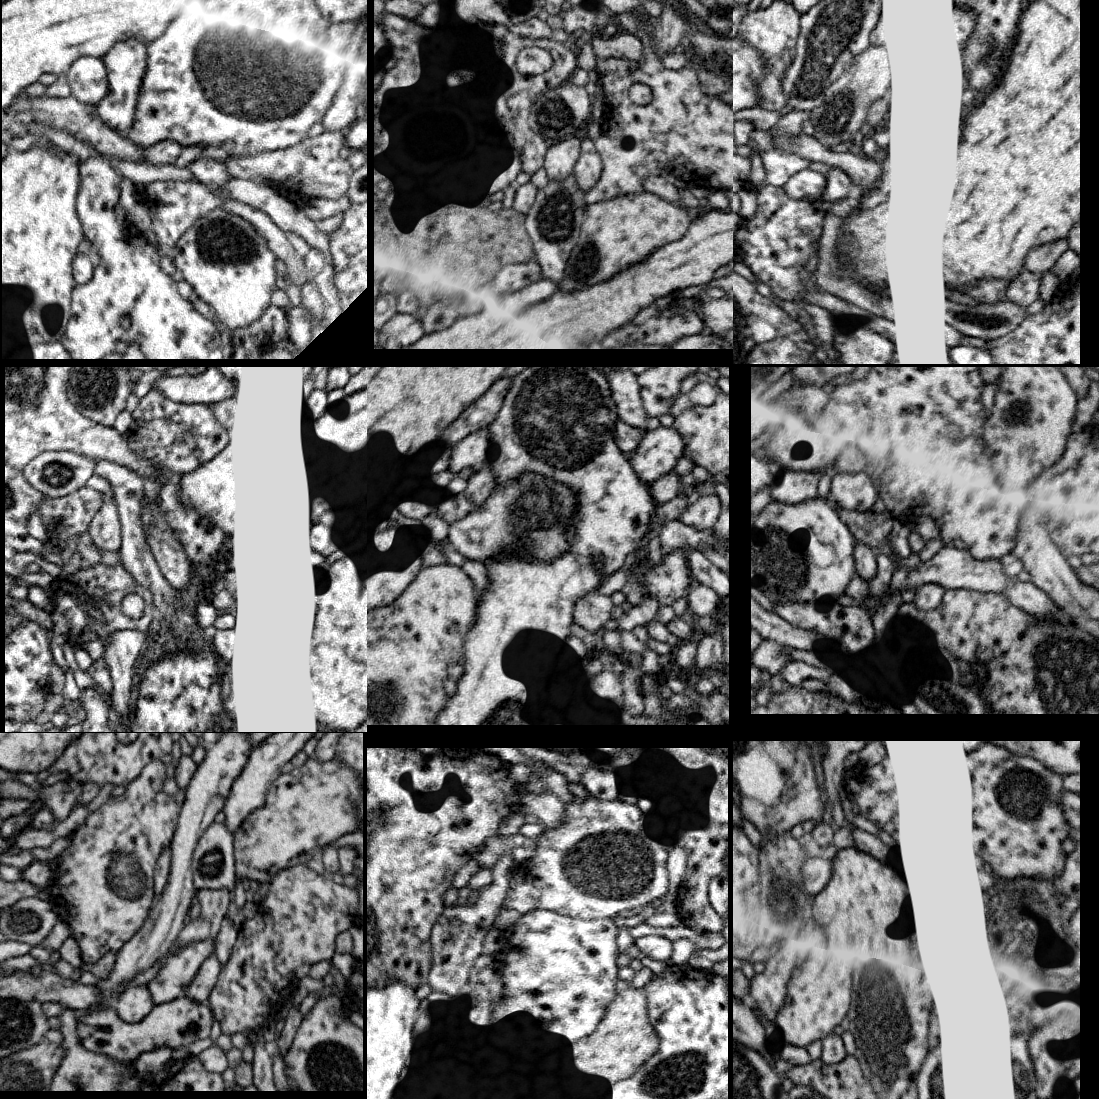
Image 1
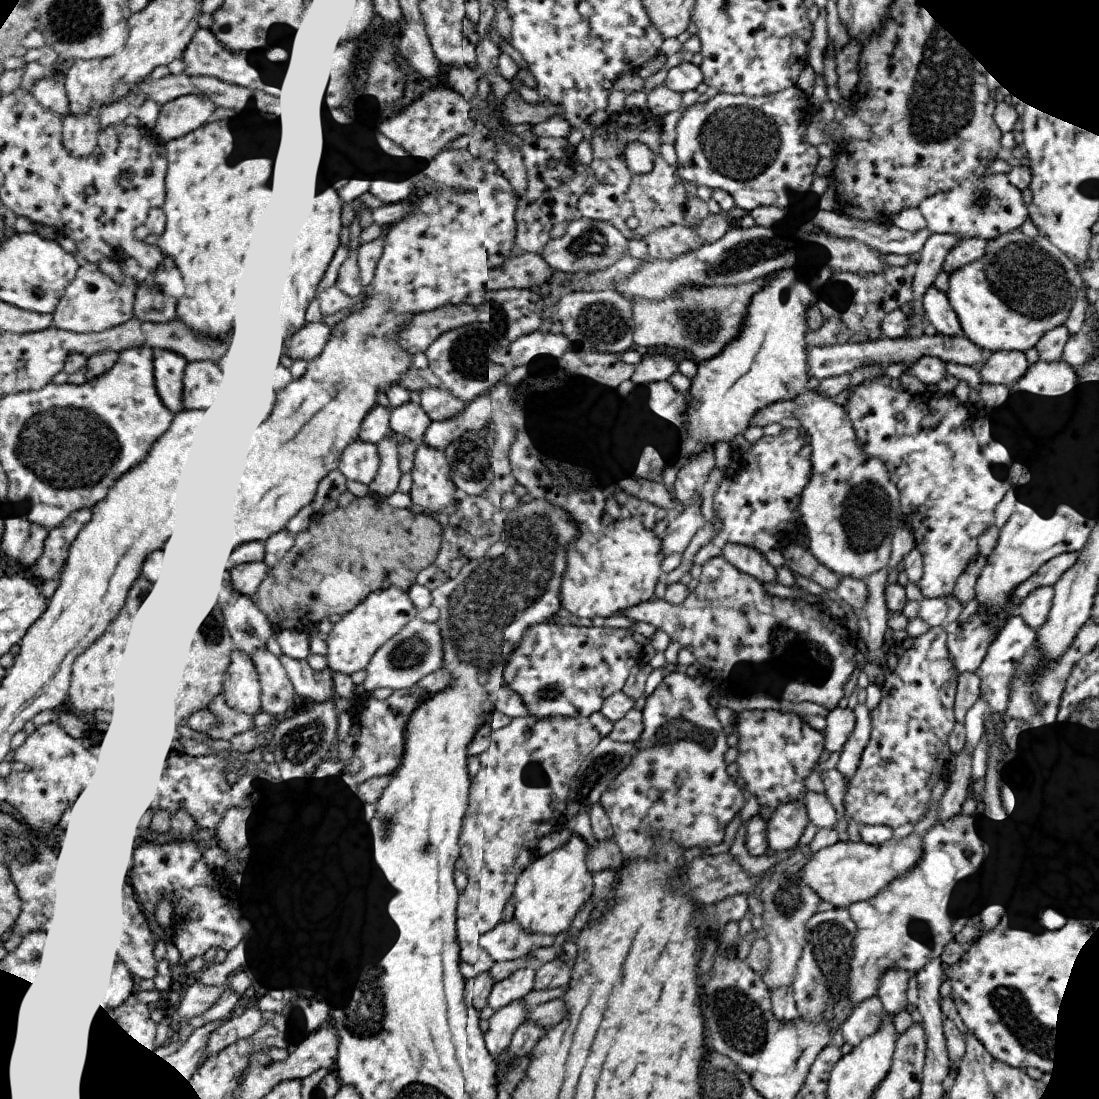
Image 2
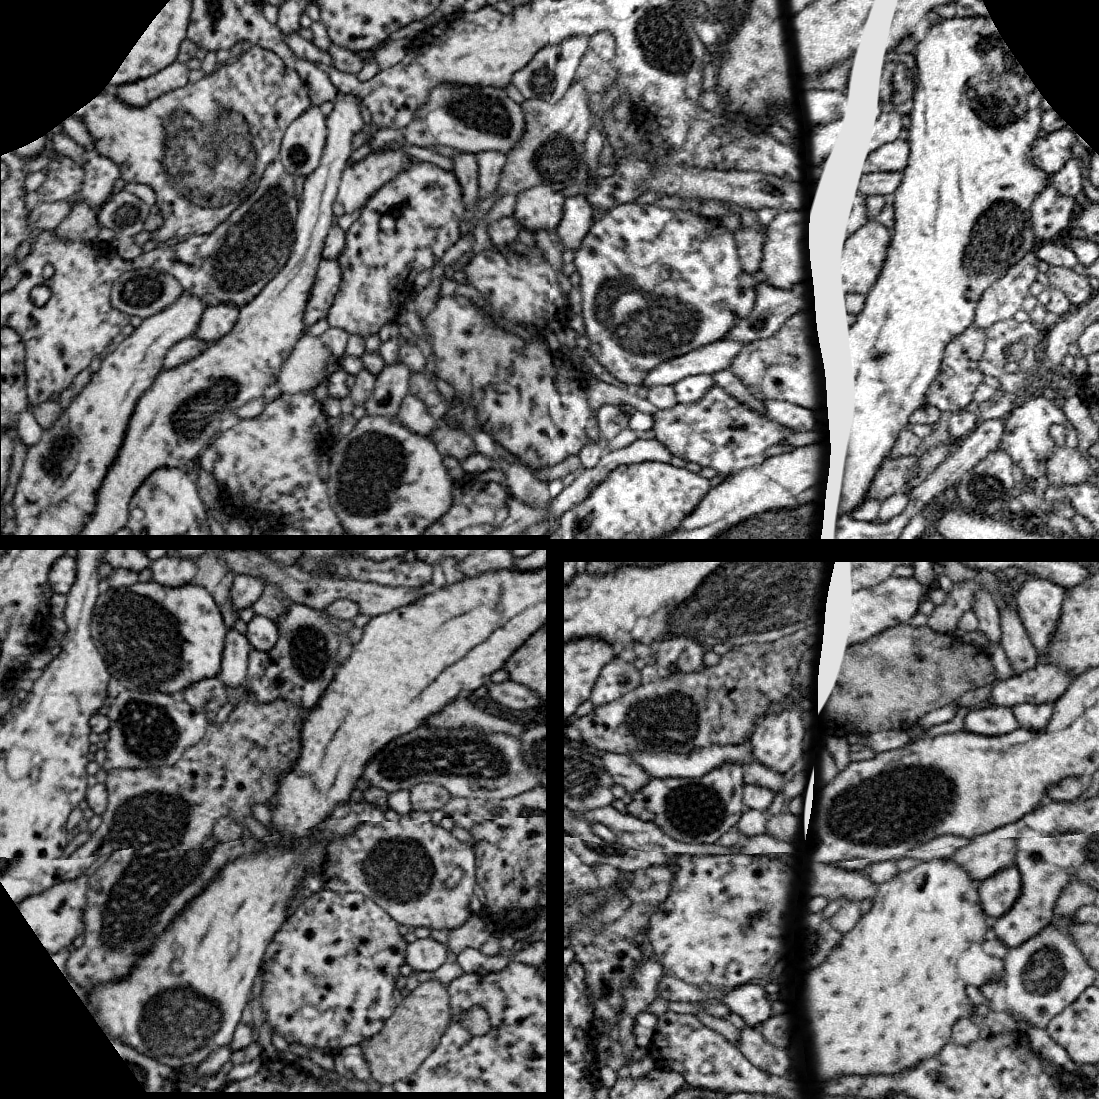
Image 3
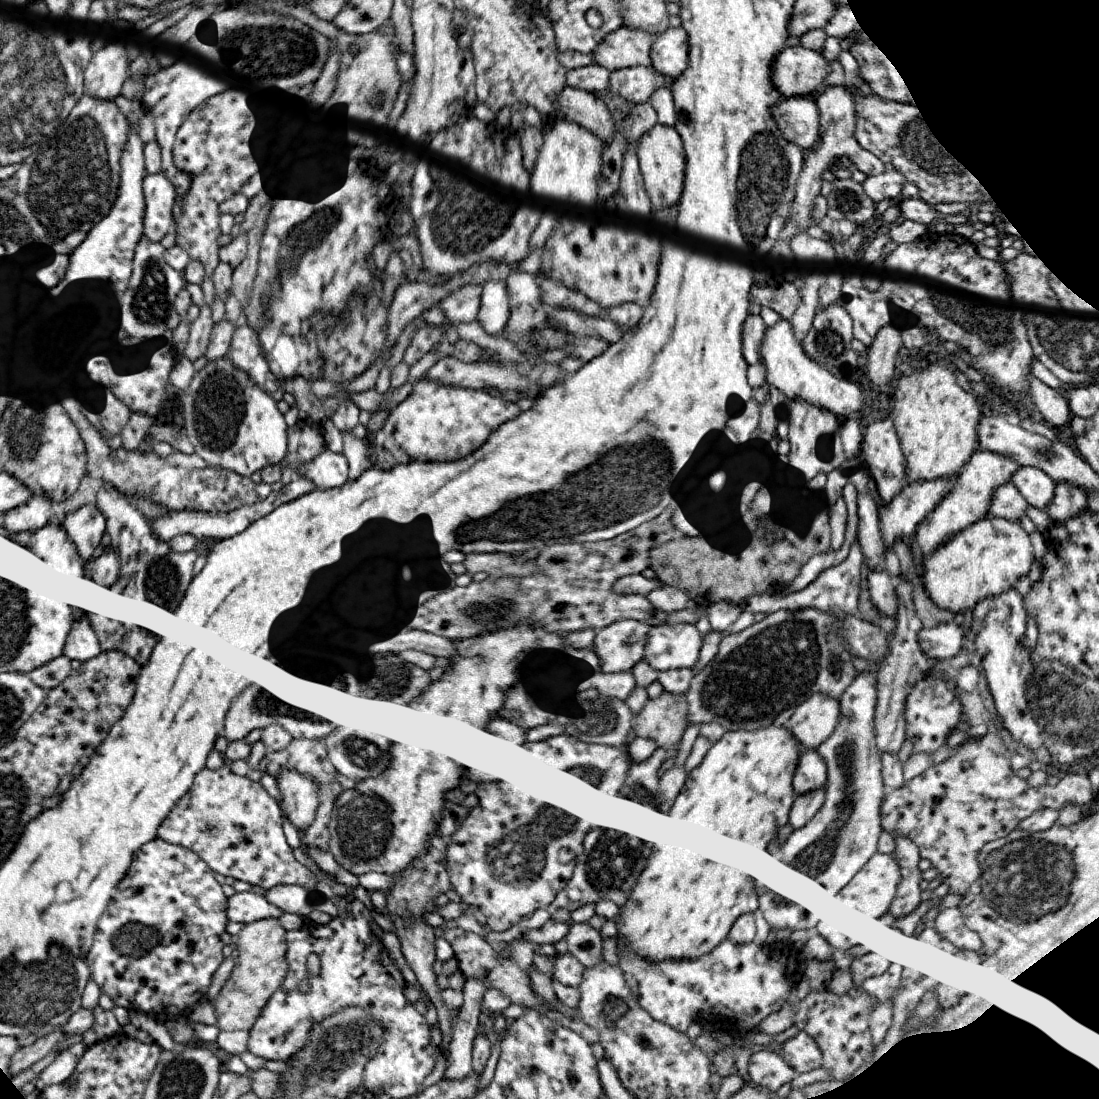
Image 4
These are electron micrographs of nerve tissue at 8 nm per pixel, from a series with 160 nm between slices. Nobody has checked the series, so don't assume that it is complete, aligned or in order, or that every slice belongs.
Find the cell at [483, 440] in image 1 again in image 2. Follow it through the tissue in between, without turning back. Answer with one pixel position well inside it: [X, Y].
[503, 1024]

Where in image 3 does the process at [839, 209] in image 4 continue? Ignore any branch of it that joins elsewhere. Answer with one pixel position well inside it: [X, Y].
[1076, 287]

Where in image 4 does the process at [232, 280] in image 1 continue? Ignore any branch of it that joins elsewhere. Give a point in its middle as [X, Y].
[864, 896]

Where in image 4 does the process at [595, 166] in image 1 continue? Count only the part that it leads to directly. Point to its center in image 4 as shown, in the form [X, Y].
[880, 447]

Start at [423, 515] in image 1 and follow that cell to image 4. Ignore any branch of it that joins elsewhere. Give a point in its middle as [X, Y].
[670, 52]

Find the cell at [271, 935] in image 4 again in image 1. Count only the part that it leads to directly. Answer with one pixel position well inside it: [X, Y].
[609, 1053]

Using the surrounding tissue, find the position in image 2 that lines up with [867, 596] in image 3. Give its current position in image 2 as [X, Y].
[381, 633]

